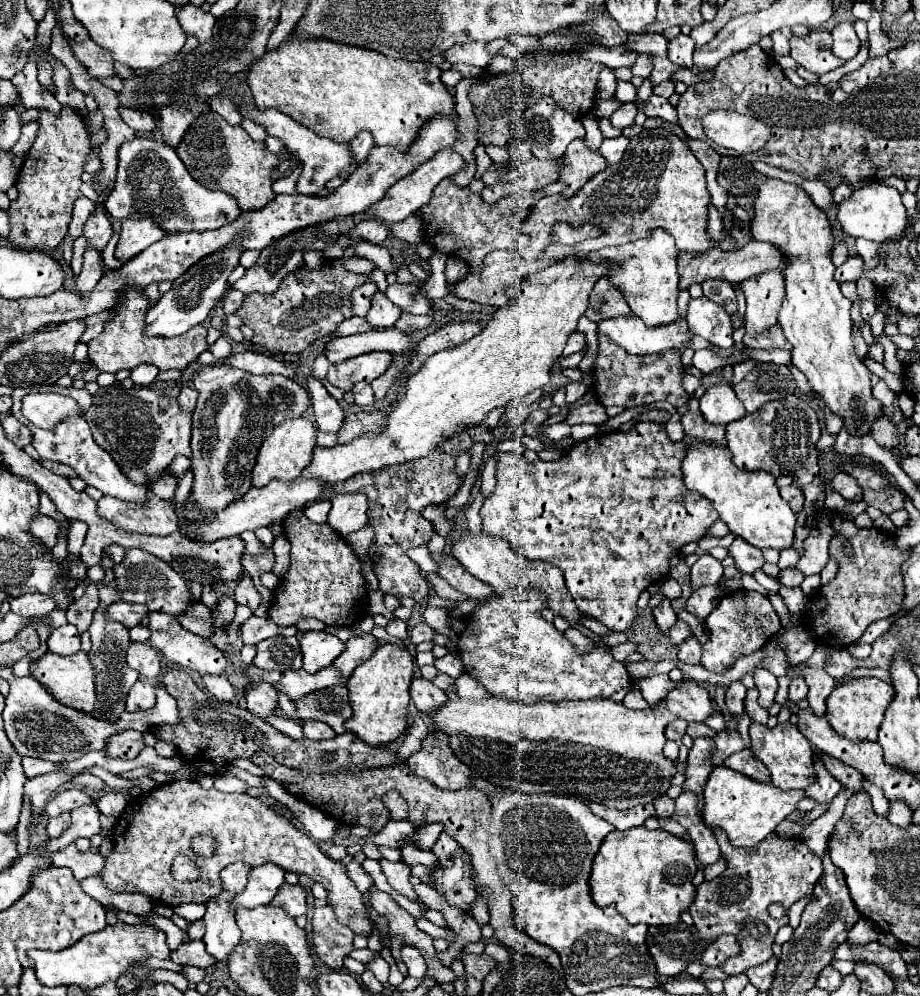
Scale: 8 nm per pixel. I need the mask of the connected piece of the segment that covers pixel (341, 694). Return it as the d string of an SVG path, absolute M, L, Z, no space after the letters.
M326 687L294 703L298 707L298 715L302 721L316 719L328 723L338 735L348 733L346 721L352 717L352 705L346 687Z

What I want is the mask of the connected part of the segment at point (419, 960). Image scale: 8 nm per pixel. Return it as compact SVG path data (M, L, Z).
M402 947L402 961L408 967L408 975L414 979L424 979L426 975L426 961L420 955L420 951L416 947Z

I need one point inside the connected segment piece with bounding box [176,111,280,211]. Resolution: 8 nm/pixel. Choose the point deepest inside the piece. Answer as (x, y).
(220, 156)

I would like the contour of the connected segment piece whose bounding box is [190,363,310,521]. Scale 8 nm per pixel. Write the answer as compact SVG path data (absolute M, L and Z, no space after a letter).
M228 363L202 367L192 381L200 391L192 415L192 503L206 521L248 493L262 437L270 435L288 415L302 415L310 401L306 389L288 377L250 375Z

